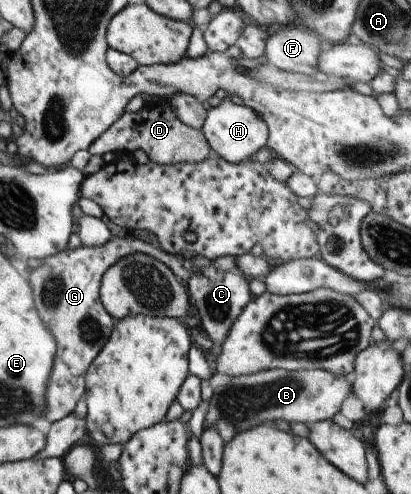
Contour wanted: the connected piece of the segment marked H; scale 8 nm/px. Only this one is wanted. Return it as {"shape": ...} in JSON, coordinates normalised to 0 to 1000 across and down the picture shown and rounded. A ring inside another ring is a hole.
{"shape":[[[550,192],[533,194],[506,215],[489,261],[501,285],[511,289],[518,314],[540,318],[555,330],[584,330],[584,326],[603,324],[630,302],[650,294],[655,275],[650,247],[633,231],[596,211],[569,211]]]}

